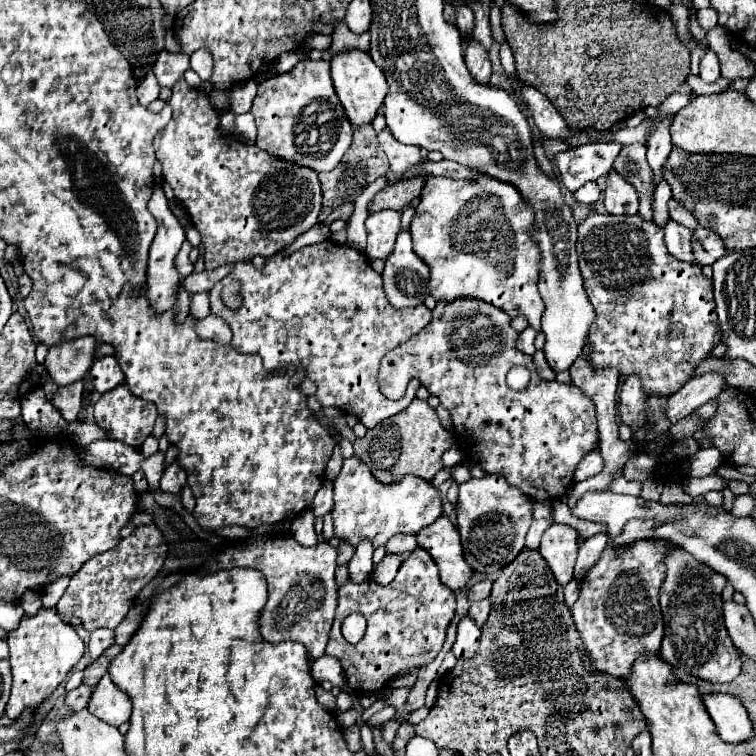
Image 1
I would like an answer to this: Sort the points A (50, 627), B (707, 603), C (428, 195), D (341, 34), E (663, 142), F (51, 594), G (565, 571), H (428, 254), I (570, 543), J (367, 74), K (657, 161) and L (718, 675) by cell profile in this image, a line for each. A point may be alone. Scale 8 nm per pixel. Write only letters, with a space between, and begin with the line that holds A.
A
B L
C H
D
E K
F
G I
J

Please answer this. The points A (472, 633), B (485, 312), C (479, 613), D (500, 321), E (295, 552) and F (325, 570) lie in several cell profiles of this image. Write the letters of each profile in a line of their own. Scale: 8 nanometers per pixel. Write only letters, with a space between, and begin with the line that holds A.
A
B D
C
E F

